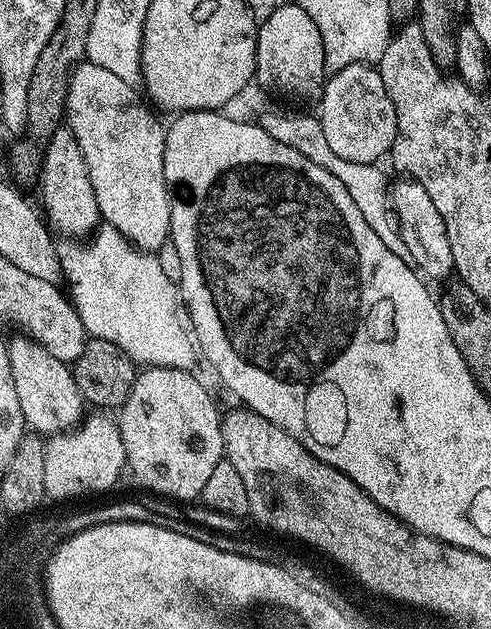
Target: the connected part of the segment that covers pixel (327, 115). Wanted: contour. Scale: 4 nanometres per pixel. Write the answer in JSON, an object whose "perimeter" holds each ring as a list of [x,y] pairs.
{"perimeter":[[[351,63],[332,73],[324,83],[318,106],[322,133],[333,154],[349,162],[375,164],[390,153],[399,133],[399,116],[385,90],[378,67]]]}

